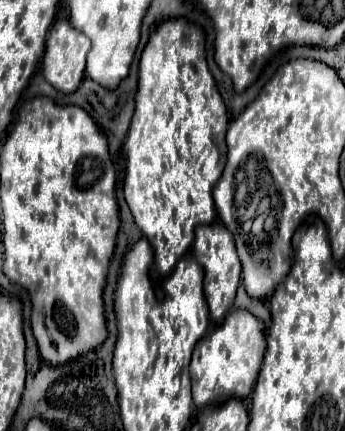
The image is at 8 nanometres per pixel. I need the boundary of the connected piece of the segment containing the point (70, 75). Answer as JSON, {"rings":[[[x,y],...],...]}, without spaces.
{"rings":[[[57,20],[47,36],[43,56],[43,76],[59,92],[71,94],[85,78],[85,58],[91,48],[87,36],[71,26],[69,20]]]}

